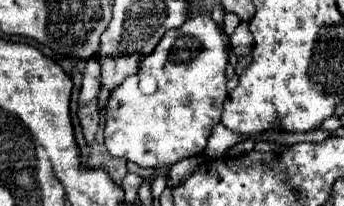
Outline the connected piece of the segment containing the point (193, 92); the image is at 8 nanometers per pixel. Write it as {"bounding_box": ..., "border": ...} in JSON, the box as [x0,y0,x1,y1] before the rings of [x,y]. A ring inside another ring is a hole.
{"bounding_box":[105,16,227,168],"border":[[[211,16],[189,18],[181,28],[167,32],[155,50],[139,64],[139,72],[129,76],[115,88],[107,100],[105,114],[105,146],[111,156],[131,160],[143,168],[159,168],[175,164],[183,158],[203,154],[211,128],[219,122],[223,100],[227,98],[227,34],[211,20]]]}

